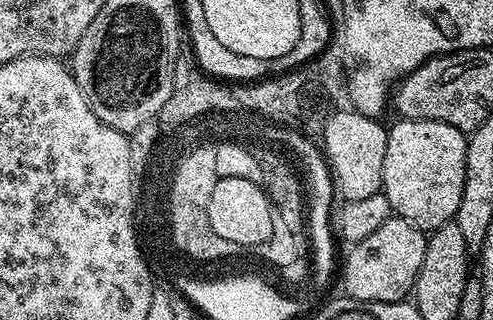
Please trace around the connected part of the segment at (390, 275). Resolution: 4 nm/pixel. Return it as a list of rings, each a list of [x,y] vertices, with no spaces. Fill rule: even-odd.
[[[391,216],[369,239],[361,239],[361,243],[350,246],[347,262],[343,265],[343,289],[352,301],[376,301],[377,303],[393,303],[405,301],[412,296],[417,279],[417,271],[421,271],[421,259],[425,259],[425,247],[428,234],[422,229],[413,227],[404,217]]]

